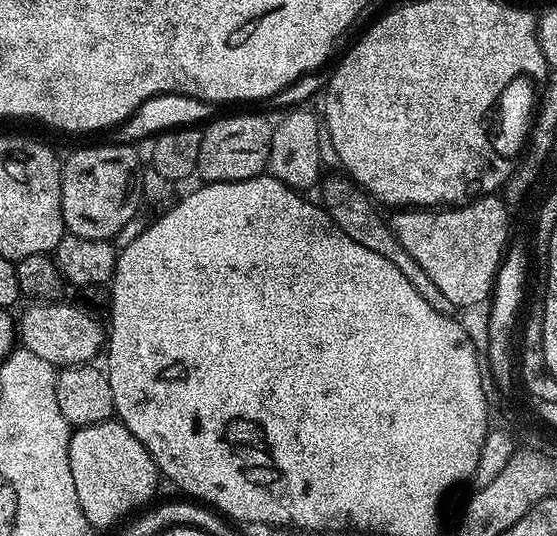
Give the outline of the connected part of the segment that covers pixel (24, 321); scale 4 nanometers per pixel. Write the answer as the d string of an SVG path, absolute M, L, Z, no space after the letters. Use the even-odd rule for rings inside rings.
M58 299L45 303L30 303L16 321L16 333L20 338L21 348L40 355L55 367L84 365L95 360L94 356L104 349L104 325L90 313L77 309L74 305L61 305Z

